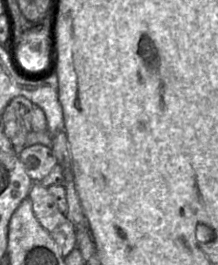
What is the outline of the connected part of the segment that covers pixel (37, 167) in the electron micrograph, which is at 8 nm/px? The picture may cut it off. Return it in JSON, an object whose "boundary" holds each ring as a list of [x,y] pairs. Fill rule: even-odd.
{"boundary":[[[42,144],[24,148],[19,154],[19,159],[33,182],[41,182],[58,164],[52,148]]]}

